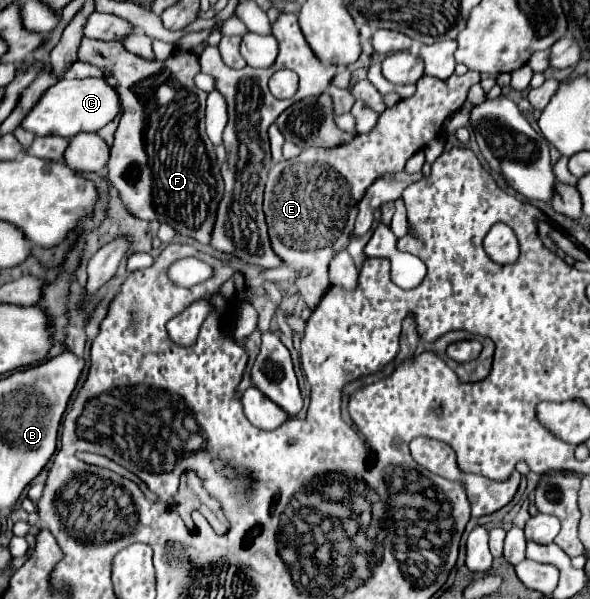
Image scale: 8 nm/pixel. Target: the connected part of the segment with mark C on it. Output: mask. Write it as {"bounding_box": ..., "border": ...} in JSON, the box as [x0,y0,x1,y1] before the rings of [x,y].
{"bounding_box":[21,77,121,139],"border":[[[105,77],[87,79],[63,79],[49,87],[33,111],[23,119],[21,127],[33,131],[37,137],[59,135],[71,139],[77,133],[95,133],[119,115],[121,103],[115,87],[111,87]]]}

